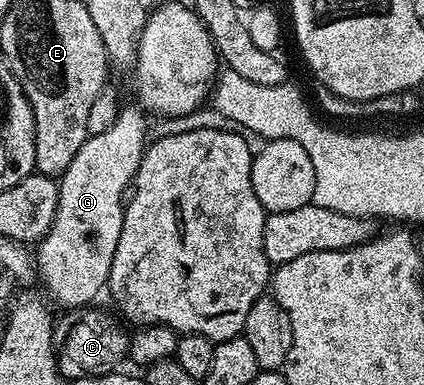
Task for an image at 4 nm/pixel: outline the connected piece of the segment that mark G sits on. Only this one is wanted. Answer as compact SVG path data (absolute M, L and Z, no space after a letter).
M123 106L110 128L95 135L87 134L84 145L80 145L80 153L72 157L72 165L68 165L60 177L56 217L48 233L37 244L38 251L36 247L36 275L42 278L47 293L62 307L85 308L90 305L85 303L92 302L101 291L103 294L109 284L116 241L120 241L124 200L148 146L147 126L147 116L137 106Z

